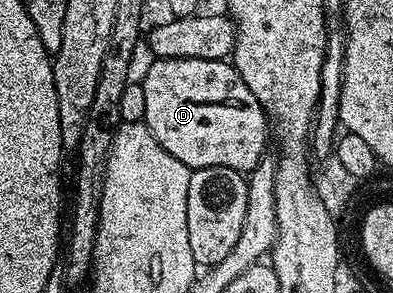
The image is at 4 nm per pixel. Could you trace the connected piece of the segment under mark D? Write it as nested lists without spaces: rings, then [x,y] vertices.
[[[154,58],[146,75],[140,78],[144,88],[144,121],[154,139],[180,164],[189,166],[191,171],[200,168],[232,168],[249,172],[267,153],[268,119],[262,111],[260,100],[252,96],[252,88],[244,84],[238,69],[223,60],[184,60],[183,58]]]

